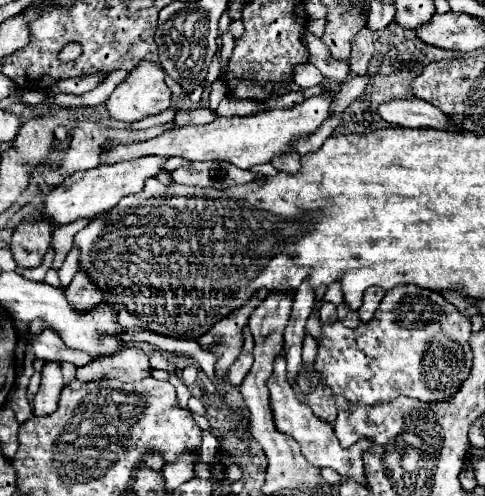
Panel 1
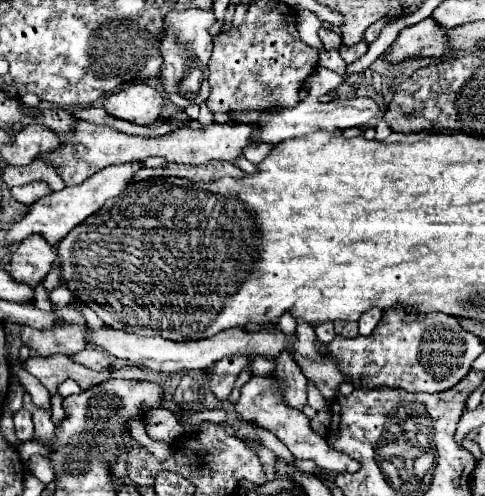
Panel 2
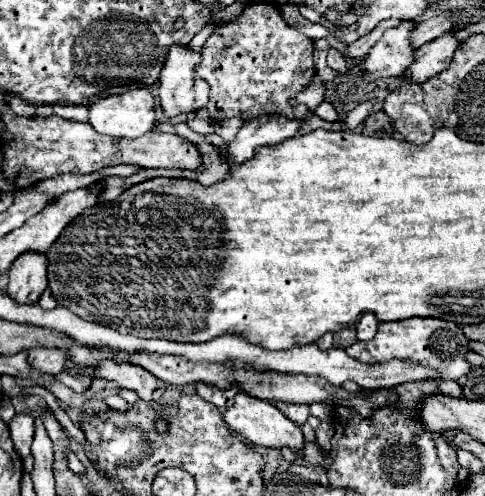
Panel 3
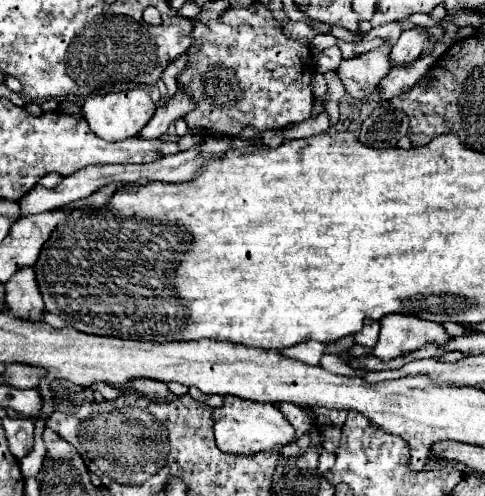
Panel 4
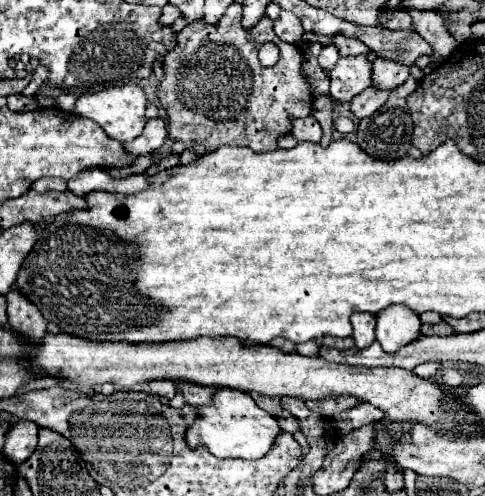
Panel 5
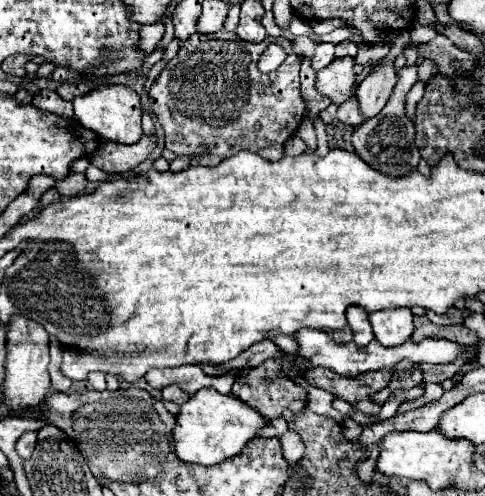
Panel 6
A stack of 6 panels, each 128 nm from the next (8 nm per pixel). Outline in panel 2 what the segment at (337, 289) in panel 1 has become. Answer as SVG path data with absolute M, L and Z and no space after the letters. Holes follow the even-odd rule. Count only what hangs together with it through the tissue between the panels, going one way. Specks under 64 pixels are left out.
M298 324L296 328L296 340L292 344L294 360L298 360L298 366L306 374L308 380L312 380L326 400L334 400L338 394L338 384L346 382L346 376L336 368L336 360L330 356L322 358L314 346L316 334L314 324Z

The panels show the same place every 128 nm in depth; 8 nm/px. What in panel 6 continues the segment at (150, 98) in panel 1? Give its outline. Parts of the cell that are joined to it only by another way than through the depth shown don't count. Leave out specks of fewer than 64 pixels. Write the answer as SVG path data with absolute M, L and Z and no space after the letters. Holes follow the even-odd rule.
M114 84L114 86L96 88L88 94L76 96L72 104L74 104L74 118L86 128L92 128L102 140L134 144L142 138L142 124L140 124L142 102L140 102L140 96L130 86Z

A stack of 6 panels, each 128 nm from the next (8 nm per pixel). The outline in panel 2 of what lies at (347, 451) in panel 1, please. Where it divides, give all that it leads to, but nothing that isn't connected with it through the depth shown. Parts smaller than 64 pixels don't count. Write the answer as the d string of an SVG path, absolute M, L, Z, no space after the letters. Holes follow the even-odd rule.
M264 376L250 378L250 382L246 382L244 388L242 388L242 394L240 394L238 402L236 402L236 410L246 422L256 422L258 426L270 430L278 440L284 442L284 446L292 452L294 458L314 460L322 470L336 472L336 474L360 470L358 460L352 460L350 456L346 456L346 454L342 454L338 450L332 450L328 440L312 430L310 418L302 410L290 408L284 402L284 394L280 392L280 382L276 378L272 378L272 376L270 378L264 378Z

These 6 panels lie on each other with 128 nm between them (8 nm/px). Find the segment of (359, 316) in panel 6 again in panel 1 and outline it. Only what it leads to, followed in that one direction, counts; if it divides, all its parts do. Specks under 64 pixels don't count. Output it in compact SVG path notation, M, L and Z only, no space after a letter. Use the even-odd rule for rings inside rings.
M372 286L372 288L368 288L364 292L364 302L362 302L362 308L360 308L360 320L362 322L368 322L372 318L372 314L376 312L380 300L384 298L384 294L386 292L382 288L378 288L378 286Z

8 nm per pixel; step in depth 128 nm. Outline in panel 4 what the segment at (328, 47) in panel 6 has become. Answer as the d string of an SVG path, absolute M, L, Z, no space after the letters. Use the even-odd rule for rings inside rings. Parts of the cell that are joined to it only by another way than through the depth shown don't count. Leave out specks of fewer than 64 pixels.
M326 48L316 56L316 70L322 74L328 70L338 70L340 62L342 62L340 48Z

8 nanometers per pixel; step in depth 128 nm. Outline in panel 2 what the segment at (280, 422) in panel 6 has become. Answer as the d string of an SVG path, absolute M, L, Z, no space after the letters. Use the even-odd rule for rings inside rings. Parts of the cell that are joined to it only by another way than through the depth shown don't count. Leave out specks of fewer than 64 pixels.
M290 350L280 352L274 374L280 378L286 404L302 410L302 406L306 404L306 376L298 368Z

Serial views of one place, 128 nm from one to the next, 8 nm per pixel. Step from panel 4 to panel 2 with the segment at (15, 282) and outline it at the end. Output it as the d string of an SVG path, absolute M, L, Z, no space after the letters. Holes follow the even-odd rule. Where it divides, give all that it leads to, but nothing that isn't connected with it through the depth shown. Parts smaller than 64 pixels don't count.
M40 234L28 236L26 240L14 246L12 260L10 260L10 274L14 276L14 280L36 286L50 272L56 258L58 254L44 240L44 236L42 238Z

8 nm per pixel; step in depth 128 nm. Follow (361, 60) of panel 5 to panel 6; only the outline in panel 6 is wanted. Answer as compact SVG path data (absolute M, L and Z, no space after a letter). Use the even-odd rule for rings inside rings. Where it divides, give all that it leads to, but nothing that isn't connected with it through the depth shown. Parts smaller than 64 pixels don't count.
M336 58L328 68L320 70L316 76L316 88L328 96L334 104L342 104L354 92L356 84L356 58Z

